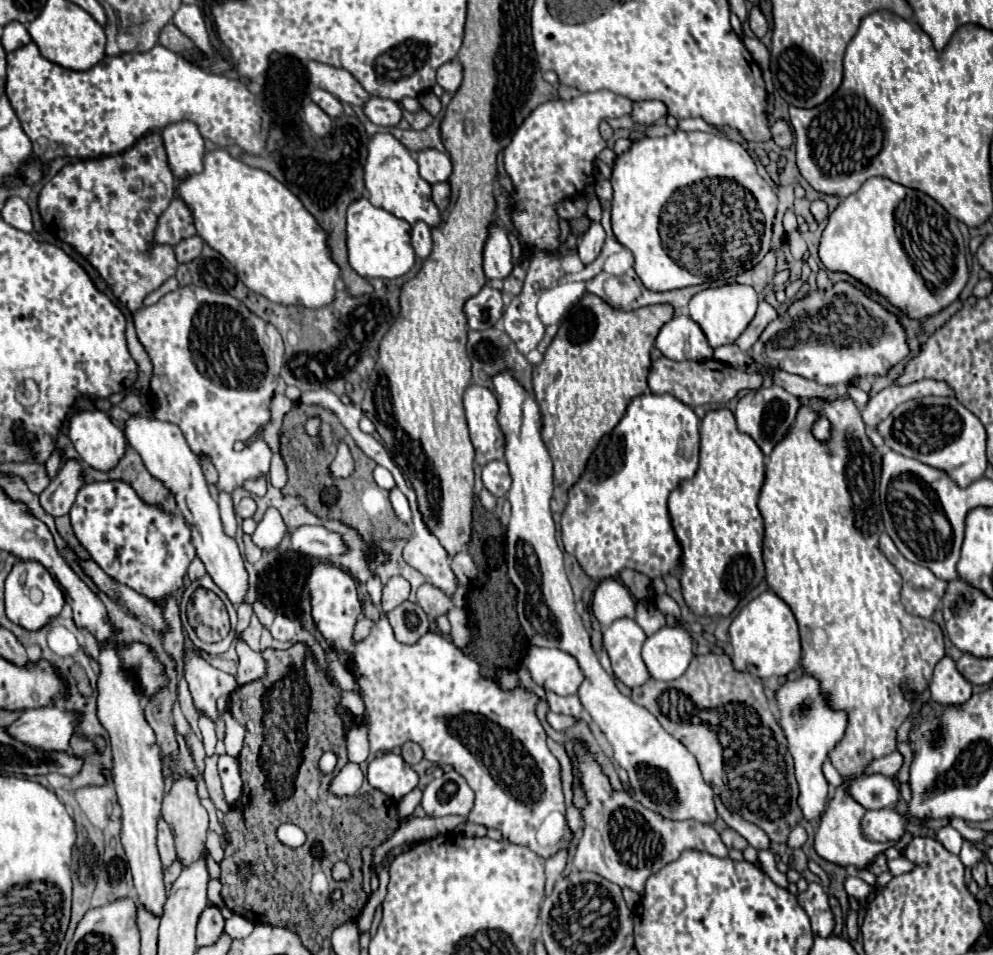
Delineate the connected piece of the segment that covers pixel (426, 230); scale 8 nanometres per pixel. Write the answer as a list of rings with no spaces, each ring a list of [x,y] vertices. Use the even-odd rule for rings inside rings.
[[[416,221],[412,225],[412,247],[418,257],[426,259],[432,249],[432,237],[430,237],[430,227],[424,221]]]

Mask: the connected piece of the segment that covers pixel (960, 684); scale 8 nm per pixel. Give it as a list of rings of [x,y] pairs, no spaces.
[[[948,655],[934,669],[930,695],[940,705],[964,705],[972,697],[972,685],[958,673],[956,663]]]

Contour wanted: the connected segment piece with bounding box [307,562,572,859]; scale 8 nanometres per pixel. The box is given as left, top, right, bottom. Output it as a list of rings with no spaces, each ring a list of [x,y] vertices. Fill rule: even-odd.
[[[320,562],[310,579],[310,605],[312,619],[316,629],[324,639],[332,641],[336,649],[350,655],[350,671],[358,683],[358,695],[364,701],[364,715],[358,723],[366,725],[370,733],[370,751],[372,753],[388,753],[394,747],[402,747],[406,741],[414,741],[424,749],[424,755],[434,765],[452,765],[476,791],[476,803],[468,815],[470,823],[484,825],[488,829],[498,829],[502,835],[516,845],[526,845],[540,857],[548,859],[558,849],[566,847],[572,839],[570,829],[566,827],[566,805],[560,783],[560,763],[546,747],[546,733],[536,719],[534,705],[538,697],[528,693],[526,689],[502,691],[494,681],[488,679],[484,683],[480,679],[478,663],[472,657],[466,657],[454,643],[450,643],[440,633],[428,631],[416,645],[404,645],[396,641],[392,627],[386,617],[380,617],[366,639],[354,641],[356,627],[356,611],[362,611],[356,581],[350,573],[340,567]]]

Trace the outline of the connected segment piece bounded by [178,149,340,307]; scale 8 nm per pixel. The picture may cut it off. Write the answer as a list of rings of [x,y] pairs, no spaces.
[[[214,149],[204,155],[202,173],[188,175],[186,179],[178,181],[178,195],[190,209],[198,235],[204,239],[204,243],[226,257],[232,267],[236,267],[248,289],[282,305],[322,307],[332,303],[334,283],[340,277],[340,269],[330,259],[326,233],[304,209],[300,199],[270,173],[248,167],[246,163],[234,159],[226,149]]]

